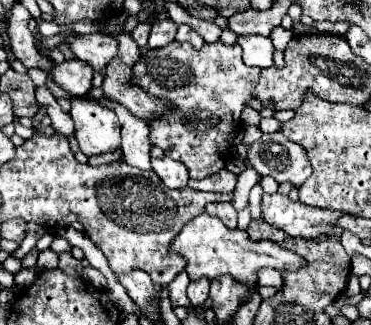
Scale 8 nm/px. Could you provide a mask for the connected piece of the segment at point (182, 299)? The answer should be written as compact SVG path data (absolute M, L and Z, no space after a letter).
M182 271L178 273L178 277L168 285L168 297L172 301L172 305L190 305L188 297L186 297L186 287L188 287L190 279L188 279L188 273Z

